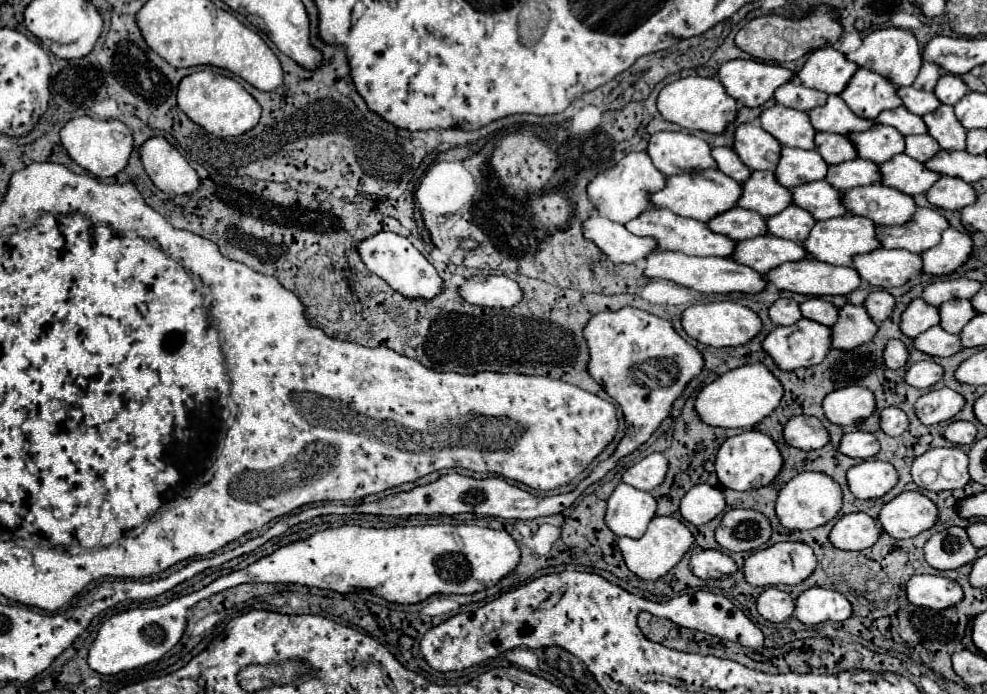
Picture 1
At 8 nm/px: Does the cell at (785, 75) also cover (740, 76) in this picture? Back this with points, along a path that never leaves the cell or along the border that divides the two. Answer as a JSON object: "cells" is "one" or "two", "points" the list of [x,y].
{"cells":"one","points":[[745,74]]}

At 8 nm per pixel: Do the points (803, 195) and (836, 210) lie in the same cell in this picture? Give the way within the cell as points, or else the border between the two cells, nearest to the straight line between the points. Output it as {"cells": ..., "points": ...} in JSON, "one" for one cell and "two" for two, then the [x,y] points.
{"cells":"one","points":[[820,202],[834,204]]}

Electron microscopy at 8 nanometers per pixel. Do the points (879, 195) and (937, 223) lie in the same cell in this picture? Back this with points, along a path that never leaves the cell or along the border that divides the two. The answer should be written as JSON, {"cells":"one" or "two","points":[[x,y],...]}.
{"cells":"two","points":[[877,227],[902,225],[903,223],[910,222],[911,215],[914,215],[915,211],[919,208]]}

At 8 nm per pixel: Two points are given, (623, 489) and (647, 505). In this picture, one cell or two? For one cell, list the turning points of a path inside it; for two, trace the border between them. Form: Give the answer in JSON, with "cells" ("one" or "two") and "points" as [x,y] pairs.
{"cells":"one","points":[[645,507]]}

